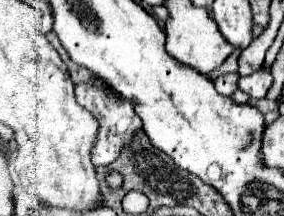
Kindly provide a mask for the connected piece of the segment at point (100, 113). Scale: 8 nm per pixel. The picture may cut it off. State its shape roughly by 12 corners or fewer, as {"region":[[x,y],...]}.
{"region":[[76,86],[76,102],[100,122],[92,150],[96,166],[110,166],[142,130],[126,100],[100,86]]}

